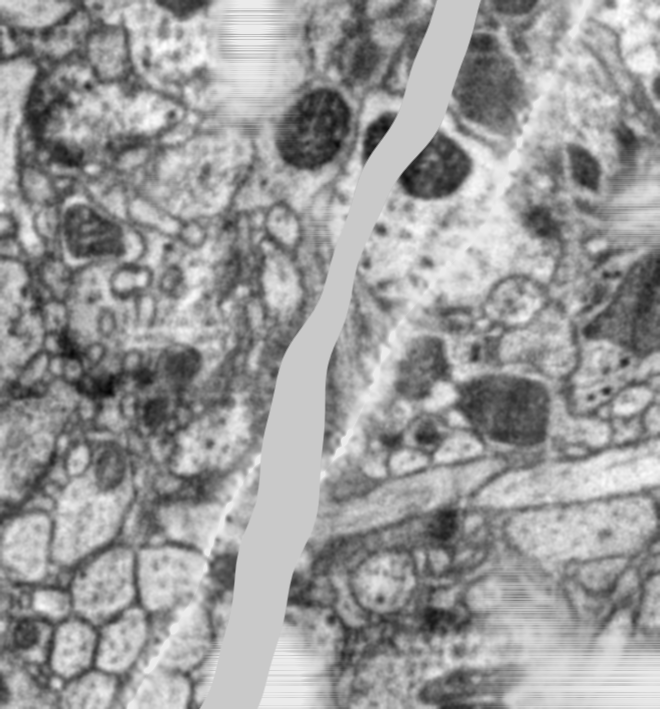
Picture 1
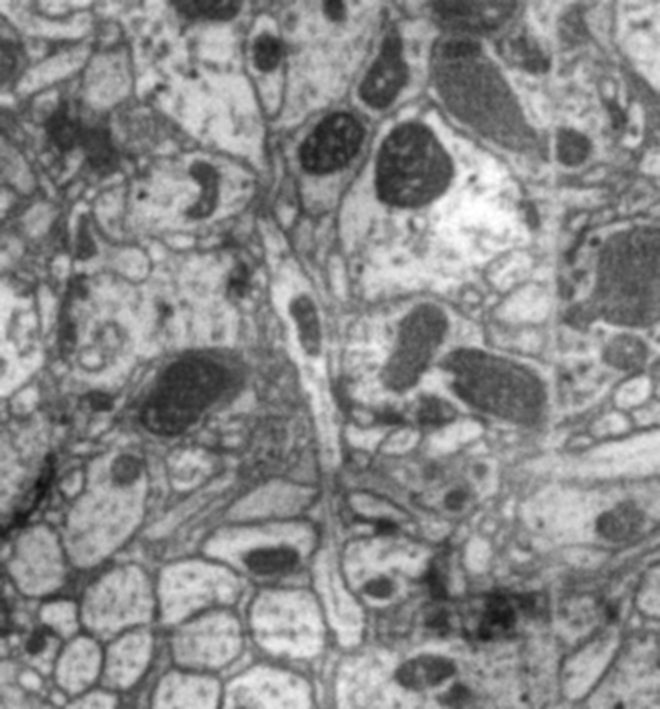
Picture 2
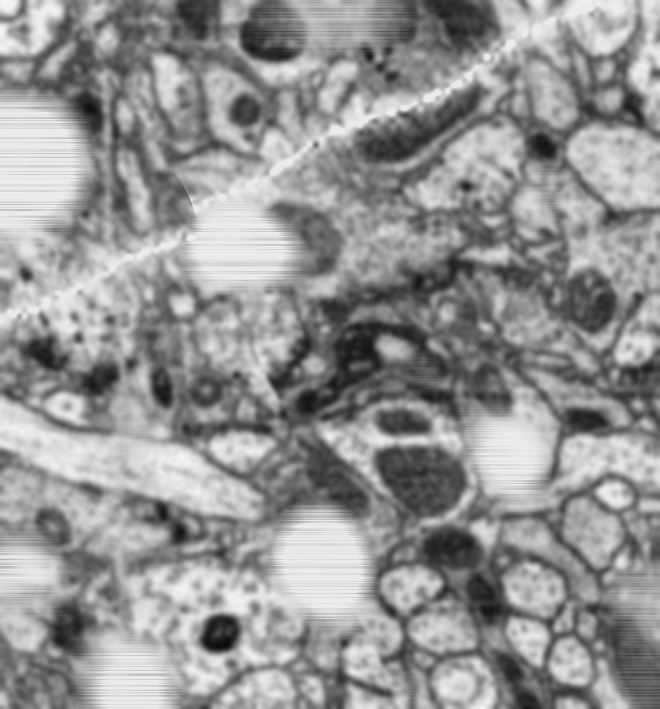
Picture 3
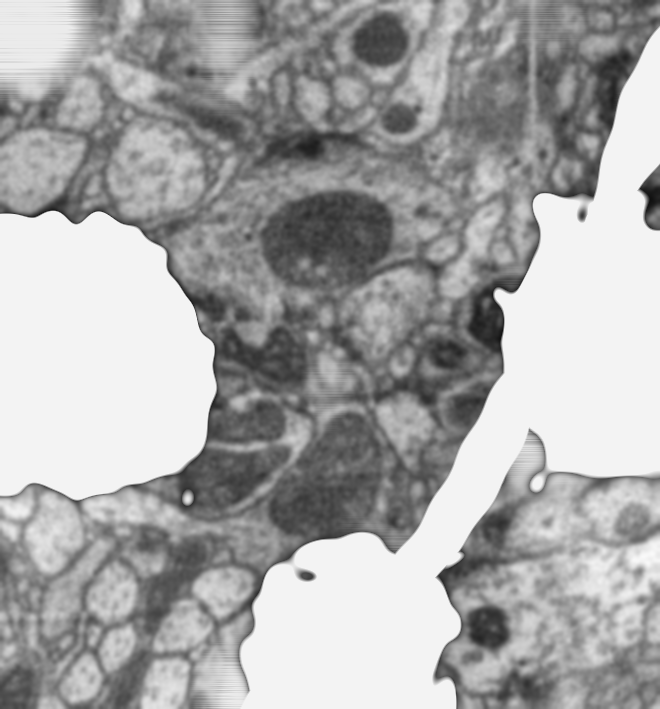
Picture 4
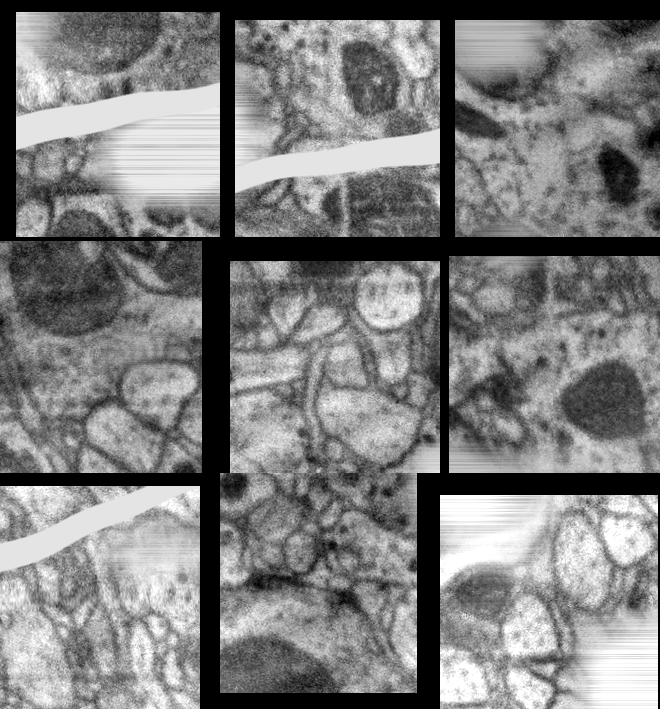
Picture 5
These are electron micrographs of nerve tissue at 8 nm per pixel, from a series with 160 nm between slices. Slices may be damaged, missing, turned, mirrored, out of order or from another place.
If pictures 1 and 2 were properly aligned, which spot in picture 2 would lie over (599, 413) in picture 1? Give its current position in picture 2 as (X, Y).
(602, 401)

